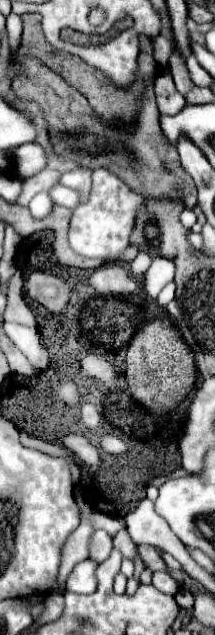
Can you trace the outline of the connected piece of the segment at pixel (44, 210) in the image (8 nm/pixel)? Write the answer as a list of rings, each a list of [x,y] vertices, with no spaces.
[[[46,192],[36,194],[36,196],[32,198],[30,206],[28,206],[32,218],[38,218],[38,220],[40,220],[40,218],[46,218],[46,216],[52,212],[52,208],[54,208],[54,204],[52,204],[52,200],[50,200],[50,196],[48,196]]]

